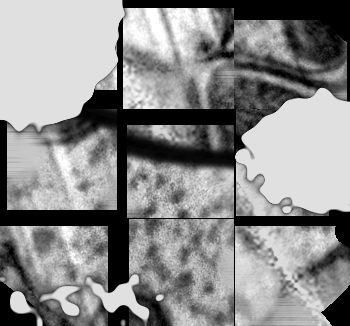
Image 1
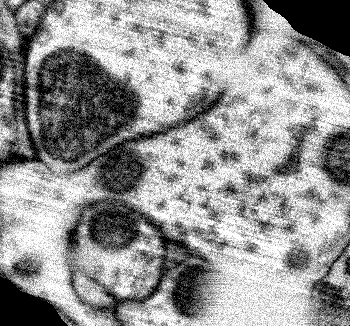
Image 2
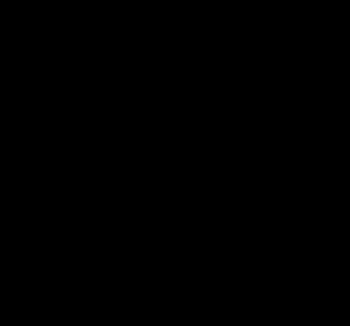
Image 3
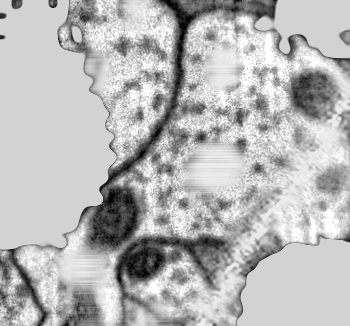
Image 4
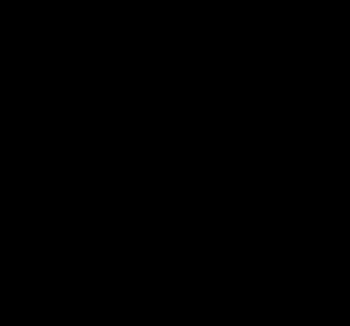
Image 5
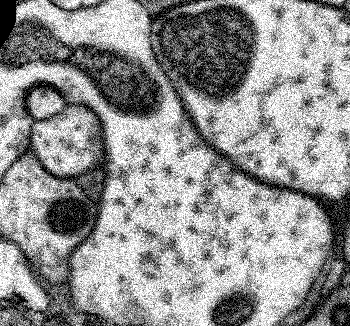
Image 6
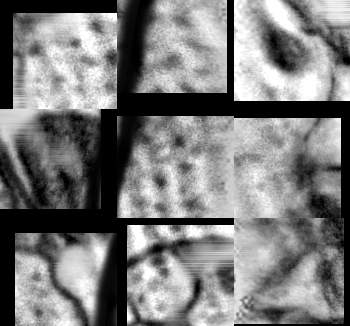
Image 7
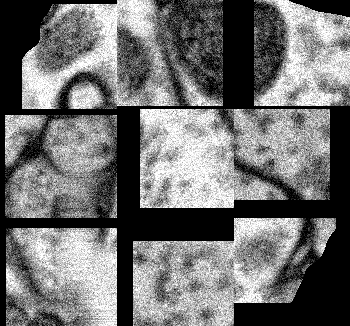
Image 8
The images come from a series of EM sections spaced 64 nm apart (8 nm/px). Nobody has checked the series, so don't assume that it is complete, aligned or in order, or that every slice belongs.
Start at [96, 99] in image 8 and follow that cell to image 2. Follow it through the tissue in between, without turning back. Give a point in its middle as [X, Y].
[89, 293]

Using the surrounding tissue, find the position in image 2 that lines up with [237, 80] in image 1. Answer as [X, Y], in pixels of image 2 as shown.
[45, 131]

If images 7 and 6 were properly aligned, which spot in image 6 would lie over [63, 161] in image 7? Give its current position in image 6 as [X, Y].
[206, 48]

